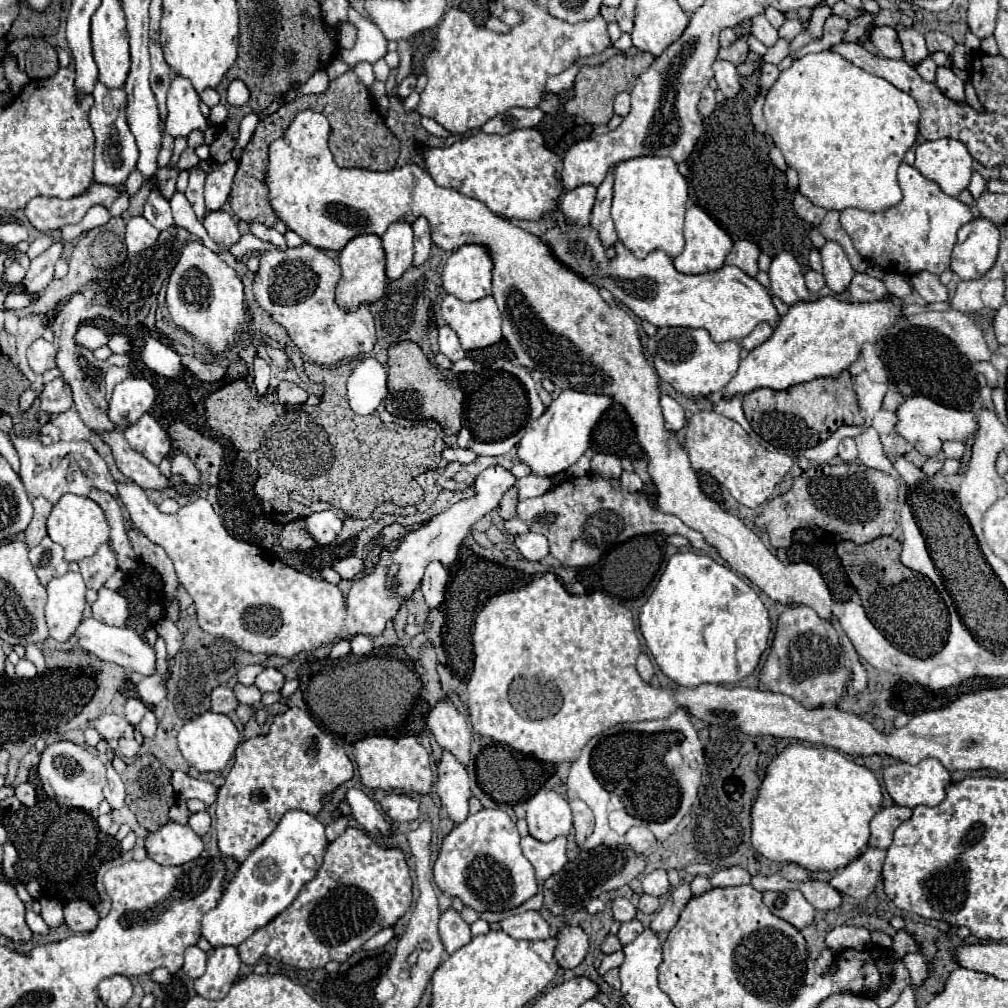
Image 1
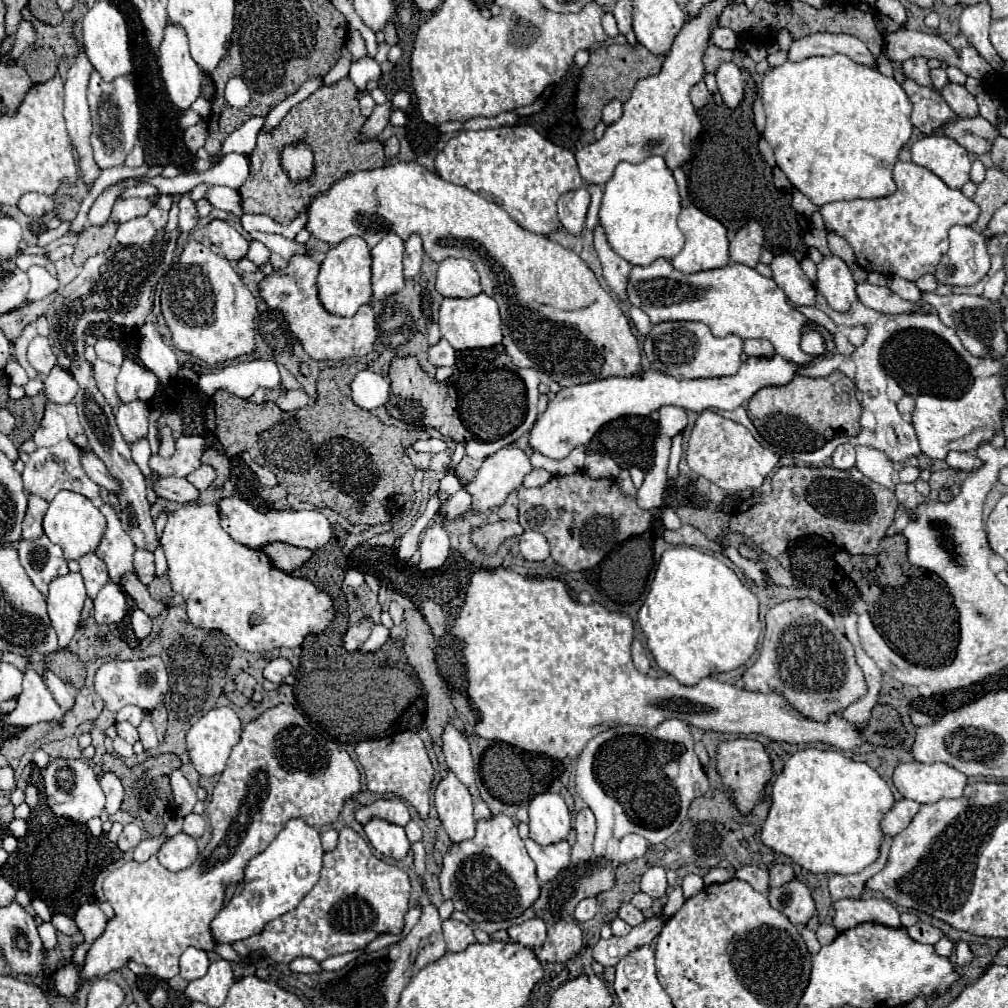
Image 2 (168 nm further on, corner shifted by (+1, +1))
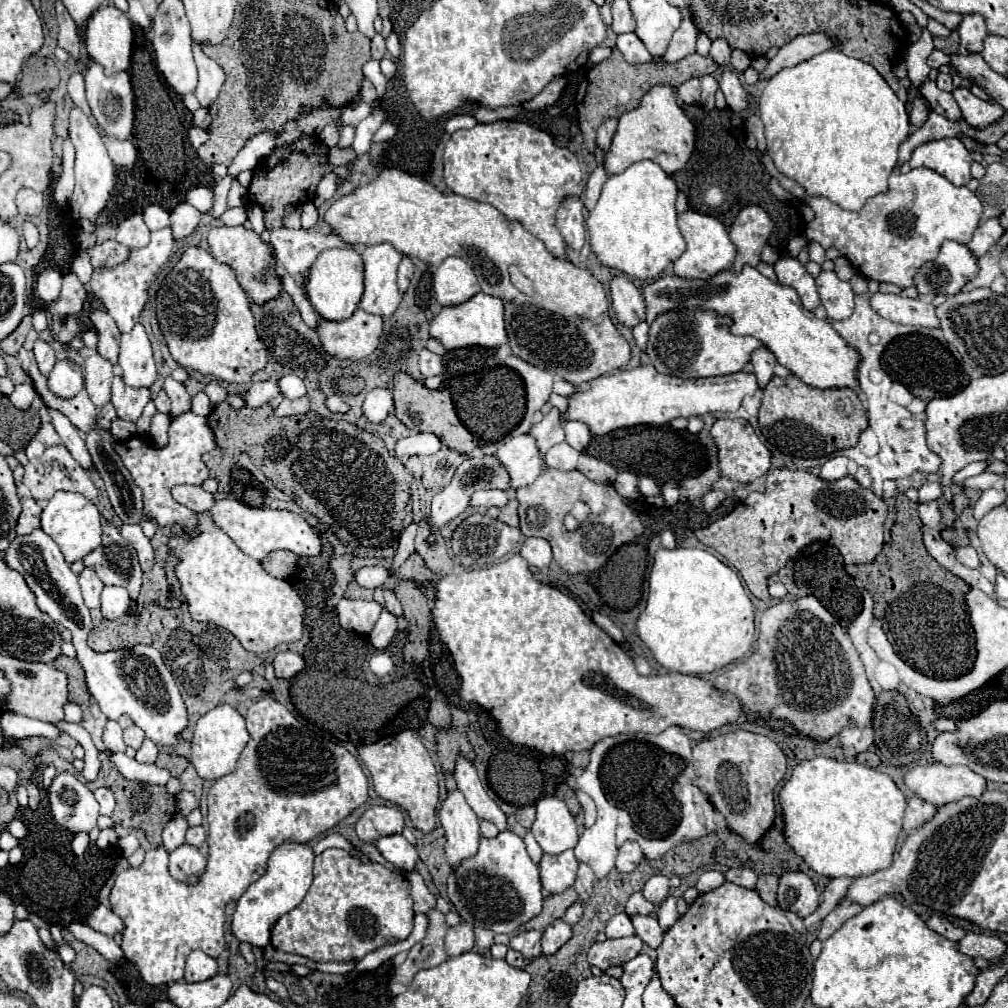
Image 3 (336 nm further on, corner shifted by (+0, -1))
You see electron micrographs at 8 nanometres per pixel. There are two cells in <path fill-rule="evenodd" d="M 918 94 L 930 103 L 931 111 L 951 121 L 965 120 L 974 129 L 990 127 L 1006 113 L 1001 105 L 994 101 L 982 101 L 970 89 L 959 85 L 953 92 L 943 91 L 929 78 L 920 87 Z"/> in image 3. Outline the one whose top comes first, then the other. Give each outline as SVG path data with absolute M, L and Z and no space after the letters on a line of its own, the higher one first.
M929 78L920 87L918 94L930 103L931 111L935 111L935 113L939 113L939 115L943 115L943 117L947 117L951 121L964 120L963 112L959 108L957 101L955 101L952 92L939 89L936 82L930 81Z
M958 86L952 92L955 101L963 112L963 118L974 129L985 129L1002 119L1006 109L992 101L982 101L971 93L970 89Z

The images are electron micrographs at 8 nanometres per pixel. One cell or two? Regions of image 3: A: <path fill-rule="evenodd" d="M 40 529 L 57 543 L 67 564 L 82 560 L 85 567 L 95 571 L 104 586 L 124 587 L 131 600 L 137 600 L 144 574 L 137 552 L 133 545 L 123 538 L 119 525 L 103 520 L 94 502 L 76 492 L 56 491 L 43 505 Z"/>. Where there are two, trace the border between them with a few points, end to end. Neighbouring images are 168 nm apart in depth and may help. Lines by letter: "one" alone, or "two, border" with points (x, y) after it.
A: two, border (103, 520), (99, 546), (88, 552), (81, 559)

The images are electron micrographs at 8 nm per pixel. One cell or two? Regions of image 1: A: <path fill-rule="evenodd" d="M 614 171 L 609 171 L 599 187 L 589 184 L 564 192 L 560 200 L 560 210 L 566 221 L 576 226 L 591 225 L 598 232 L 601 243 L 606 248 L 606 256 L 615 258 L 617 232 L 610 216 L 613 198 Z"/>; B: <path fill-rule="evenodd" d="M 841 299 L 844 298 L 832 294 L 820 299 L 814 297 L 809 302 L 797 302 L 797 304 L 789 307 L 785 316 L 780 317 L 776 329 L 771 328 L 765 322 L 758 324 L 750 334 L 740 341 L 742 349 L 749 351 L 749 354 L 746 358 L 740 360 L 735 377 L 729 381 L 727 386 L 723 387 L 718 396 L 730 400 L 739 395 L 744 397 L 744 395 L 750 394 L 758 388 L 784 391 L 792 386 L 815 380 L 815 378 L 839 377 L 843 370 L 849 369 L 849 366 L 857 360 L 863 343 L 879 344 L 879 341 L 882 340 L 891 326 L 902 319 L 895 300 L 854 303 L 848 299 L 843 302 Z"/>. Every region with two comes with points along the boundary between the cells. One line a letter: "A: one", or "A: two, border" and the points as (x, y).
A: two, border (596, 187), (595, 198), (591, 206), (590, 224)
B: two, border (774, 329), (767, 339), (749, 351)

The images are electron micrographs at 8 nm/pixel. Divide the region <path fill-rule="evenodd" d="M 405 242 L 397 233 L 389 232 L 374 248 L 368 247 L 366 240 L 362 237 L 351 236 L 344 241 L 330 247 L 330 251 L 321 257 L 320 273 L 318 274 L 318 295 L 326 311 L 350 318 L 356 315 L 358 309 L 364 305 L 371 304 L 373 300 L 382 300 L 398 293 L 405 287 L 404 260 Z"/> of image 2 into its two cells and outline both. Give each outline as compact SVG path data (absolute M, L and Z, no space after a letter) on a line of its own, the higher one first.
M389 232L371 248L371 255L373 300L382 300L402 290L405 287L405 242L401 237Z
M351 236L330 247L320 259L321 267L318 274L318 295L326 311L350 318L358 309L371 304L372 297L372 255L371 247L362 237Z

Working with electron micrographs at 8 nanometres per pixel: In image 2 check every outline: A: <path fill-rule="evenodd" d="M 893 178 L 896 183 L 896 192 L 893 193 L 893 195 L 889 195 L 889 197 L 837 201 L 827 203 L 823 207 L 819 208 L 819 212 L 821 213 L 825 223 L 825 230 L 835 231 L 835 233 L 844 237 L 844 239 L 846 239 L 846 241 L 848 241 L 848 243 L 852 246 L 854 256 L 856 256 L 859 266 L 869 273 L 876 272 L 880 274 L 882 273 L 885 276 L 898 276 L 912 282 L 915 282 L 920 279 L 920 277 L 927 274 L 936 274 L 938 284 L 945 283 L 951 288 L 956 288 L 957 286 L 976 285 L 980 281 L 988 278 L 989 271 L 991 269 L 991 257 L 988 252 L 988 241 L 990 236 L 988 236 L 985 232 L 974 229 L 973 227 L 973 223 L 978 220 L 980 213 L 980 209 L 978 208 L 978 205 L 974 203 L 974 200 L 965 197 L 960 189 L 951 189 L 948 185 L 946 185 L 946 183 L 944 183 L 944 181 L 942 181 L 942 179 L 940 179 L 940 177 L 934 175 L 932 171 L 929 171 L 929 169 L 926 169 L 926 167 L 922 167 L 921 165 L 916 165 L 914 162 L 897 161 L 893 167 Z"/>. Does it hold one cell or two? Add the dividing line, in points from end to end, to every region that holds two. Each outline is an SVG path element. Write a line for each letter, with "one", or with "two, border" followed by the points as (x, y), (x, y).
A: two, border (972, 226), (970, 224), (954, 224), (949, 229), (948, 247), (937, 263), (935, 273)

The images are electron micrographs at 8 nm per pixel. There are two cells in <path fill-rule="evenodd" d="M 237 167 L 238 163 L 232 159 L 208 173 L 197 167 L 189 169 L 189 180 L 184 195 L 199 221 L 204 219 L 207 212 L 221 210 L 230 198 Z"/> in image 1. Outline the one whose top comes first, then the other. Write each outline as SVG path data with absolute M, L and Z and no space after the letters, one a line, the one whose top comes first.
M235 159L224 162L220 168L208 172L204 183L204 202L208 212L221 210L230 198L233 177L237 173Z
M197 167L190 168L188 172L189 180L187 189L184 190L184 195L197 219L202 221L208 212L204 202L204 183L207 173Z

